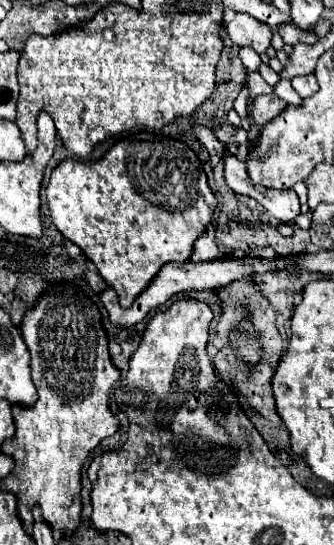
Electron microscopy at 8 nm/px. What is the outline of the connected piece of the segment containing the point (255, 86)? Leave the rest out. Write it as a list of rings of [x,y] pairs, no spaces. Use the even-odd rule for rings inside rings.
[[[248,72],[248,76],[246,78],[246,85],[250,91],[247,101],[248,104],[250,104],[252,100],[258,95],[265,93],[270,94],[274,92],[273,87],[272,92],[264,92],[264,90],[262,90],[262,88],[264,88],[264,82],[262,82],[262,80],[264,79],[258,72]],[[250,76],[252,76],[252,78],[250,78]]]

